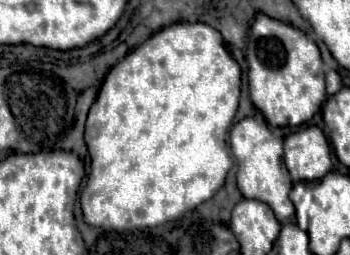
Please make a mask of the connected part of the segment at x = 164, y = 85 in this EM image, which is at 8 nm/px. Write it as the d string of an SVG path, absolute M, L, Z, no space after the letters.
M201 22L171 24L115 64L103 80L85 126L91 156L91 174L81 192L85 222L103 230L153 228L209 200L223 186L233 164L227 150L227 128L237 112L239 88L239 64L227 52L221 34Z

